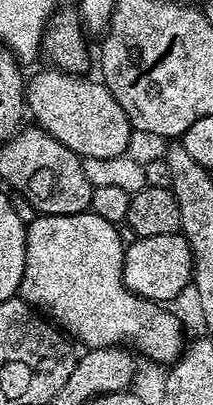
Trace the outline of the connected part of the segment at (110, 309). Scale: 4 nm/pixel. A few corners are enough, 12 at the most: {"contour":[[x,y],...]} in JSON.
{"contour":[[26,223],[18,297],[76,343],[171,364],[166,305],[123,282],[119,226]]}

